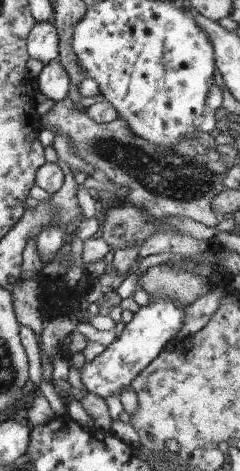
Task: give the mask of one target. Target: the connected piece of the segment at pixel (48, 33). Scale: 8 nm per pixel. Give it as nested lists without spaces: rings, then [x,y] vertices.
[[[35,23],[26,40],[28,58],[34,58],[46,65],[58,58],[56,28],[49,23]]]

